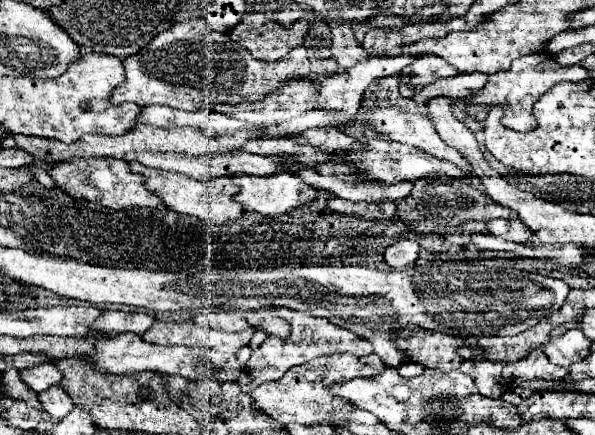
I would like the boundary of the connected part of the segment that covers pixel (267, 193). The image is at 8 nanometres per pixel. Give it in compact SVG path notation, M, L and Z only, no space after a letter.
M275 172L275 176L231 176L231 180L241 188L233 198L245 210L265 216L293 212L317 198L315 188L287 172Z

